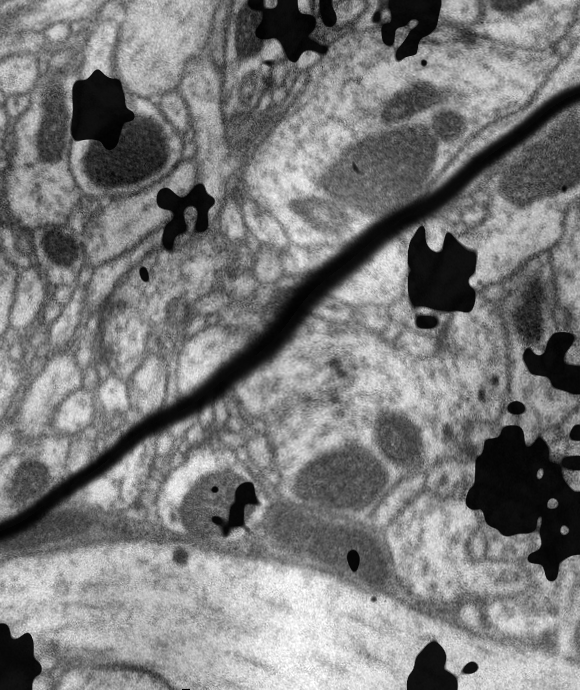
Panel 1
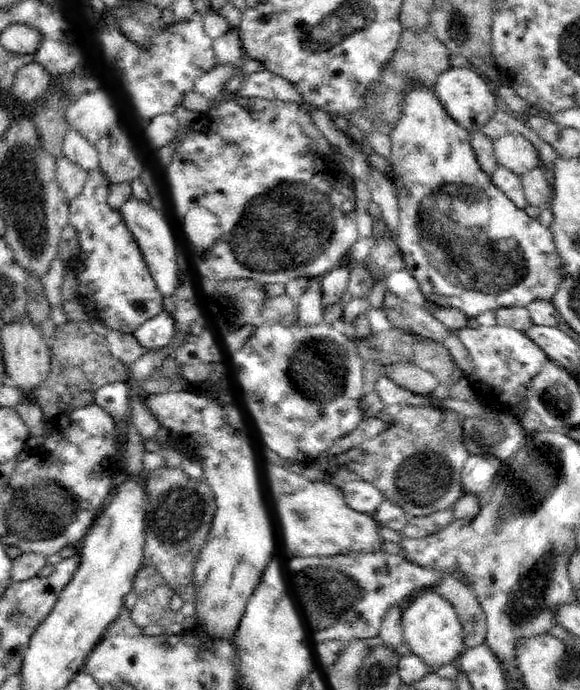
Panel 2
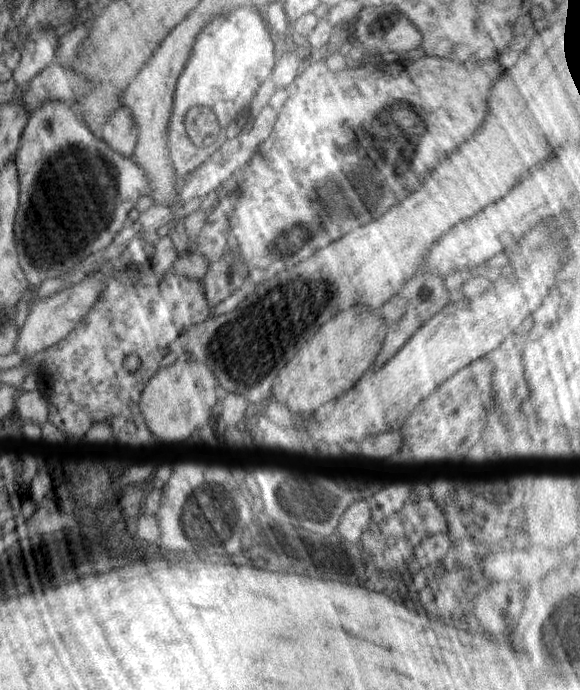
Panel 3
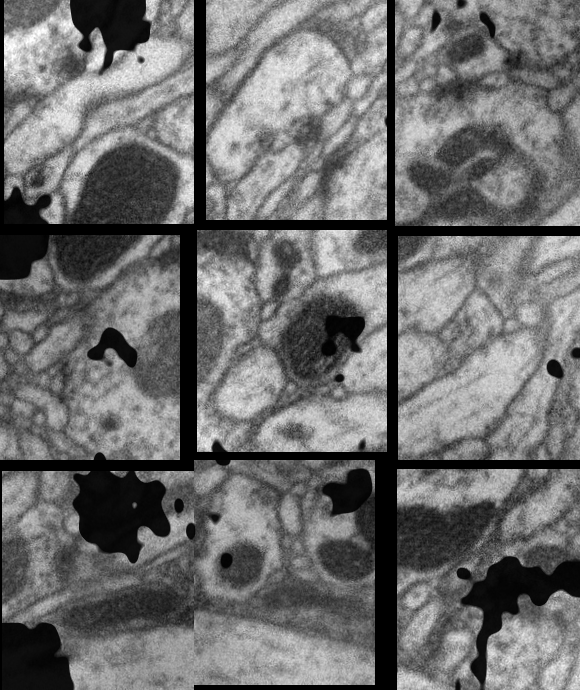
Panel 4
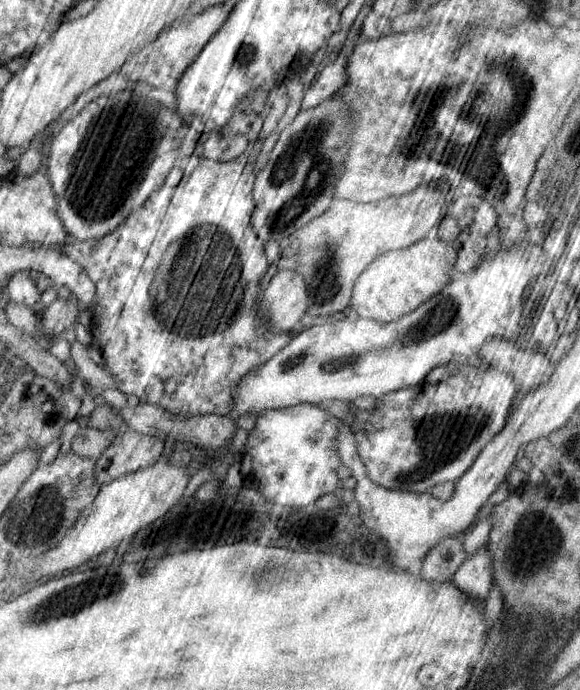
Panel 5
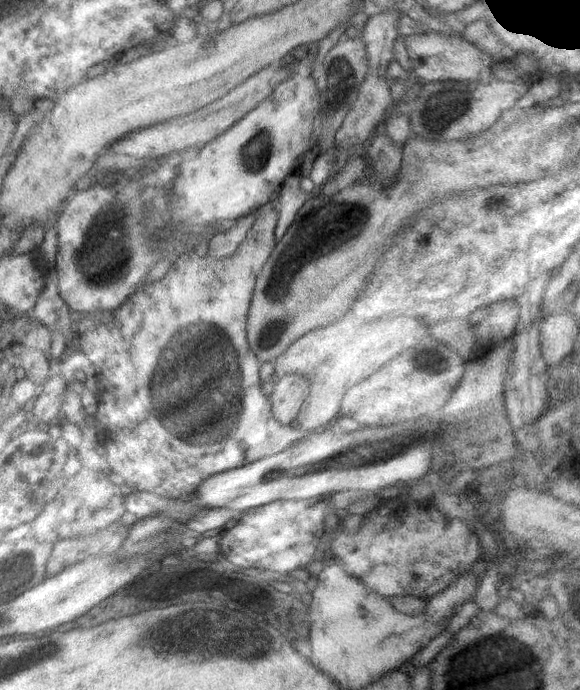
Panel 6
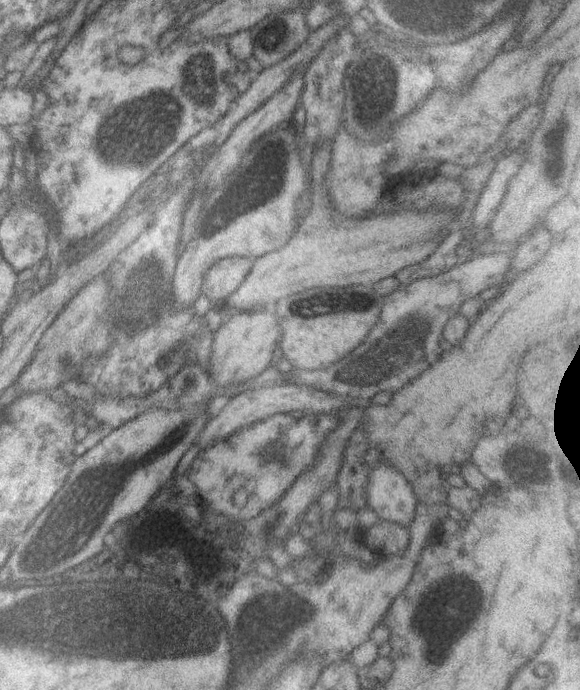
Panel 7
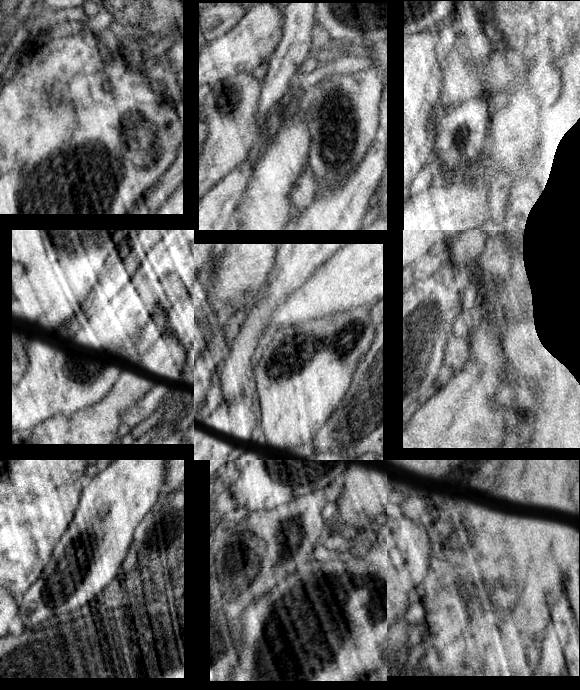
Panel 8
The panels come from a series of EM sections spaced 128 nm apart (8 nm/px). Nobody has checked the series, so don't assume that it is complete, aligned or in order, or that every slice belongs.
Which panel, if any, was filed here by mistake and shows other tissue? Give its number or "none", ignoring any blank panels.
2

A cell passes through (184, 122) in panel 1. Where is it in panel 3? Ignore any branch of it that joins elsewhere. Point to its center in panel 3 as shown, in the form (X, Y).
(120, 133)

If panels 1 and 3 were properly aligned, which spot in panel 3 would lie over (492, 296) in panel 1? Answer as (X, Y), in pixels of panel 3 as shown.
(465, 370)

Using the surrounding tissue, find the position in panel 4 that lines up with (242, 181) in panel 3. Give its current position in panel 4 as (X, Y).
(303, 185)

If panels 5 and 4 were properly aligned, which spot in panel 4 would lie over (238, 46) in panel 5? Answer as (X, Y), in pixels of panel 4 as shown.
(260, 105)

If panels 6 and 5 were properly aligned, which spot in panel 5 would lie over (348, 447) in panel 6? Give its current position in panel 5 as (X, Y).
(362, 346)

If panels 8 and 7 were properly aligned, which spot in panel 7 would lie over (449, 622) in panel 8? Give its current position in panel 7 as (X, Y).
(417, 669)

